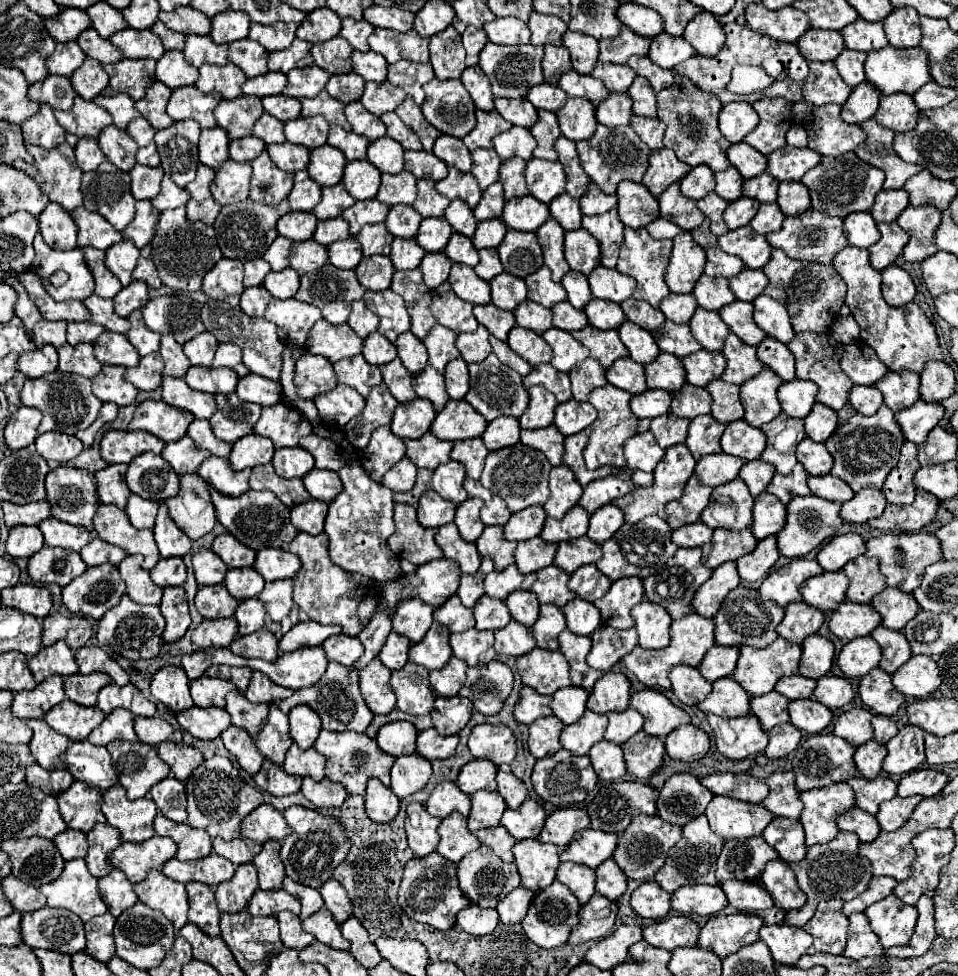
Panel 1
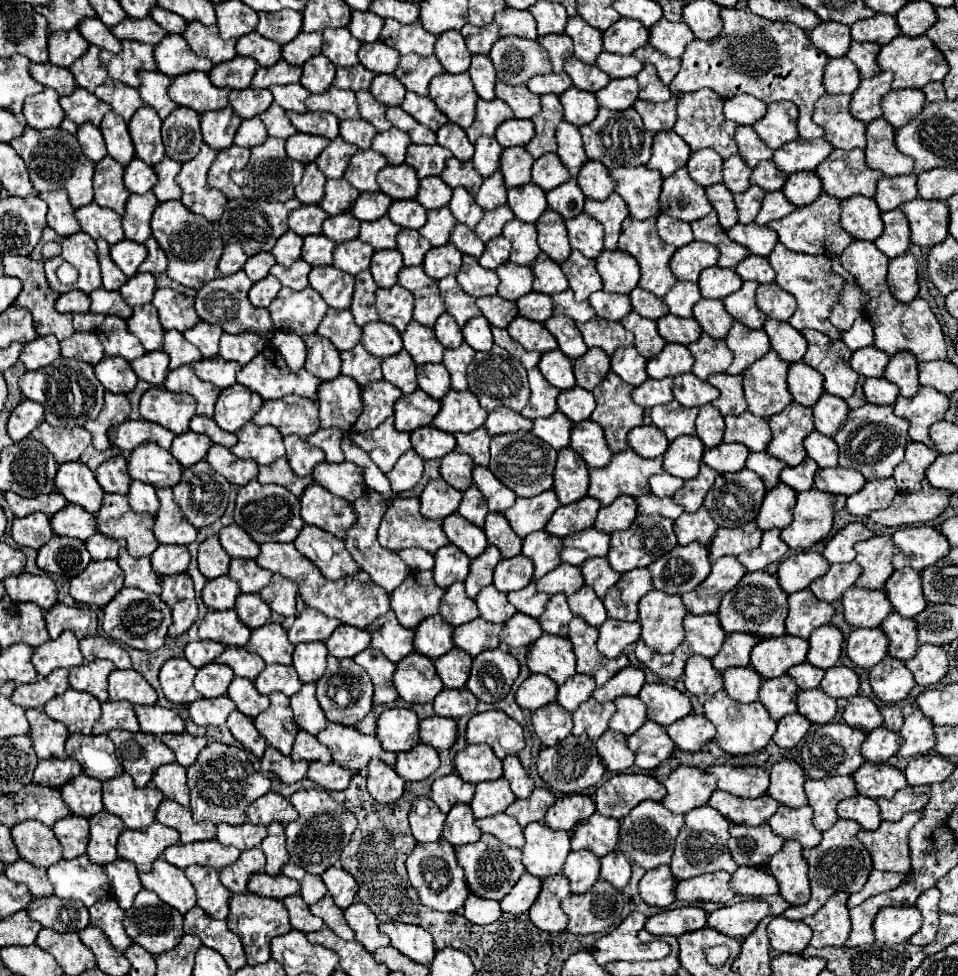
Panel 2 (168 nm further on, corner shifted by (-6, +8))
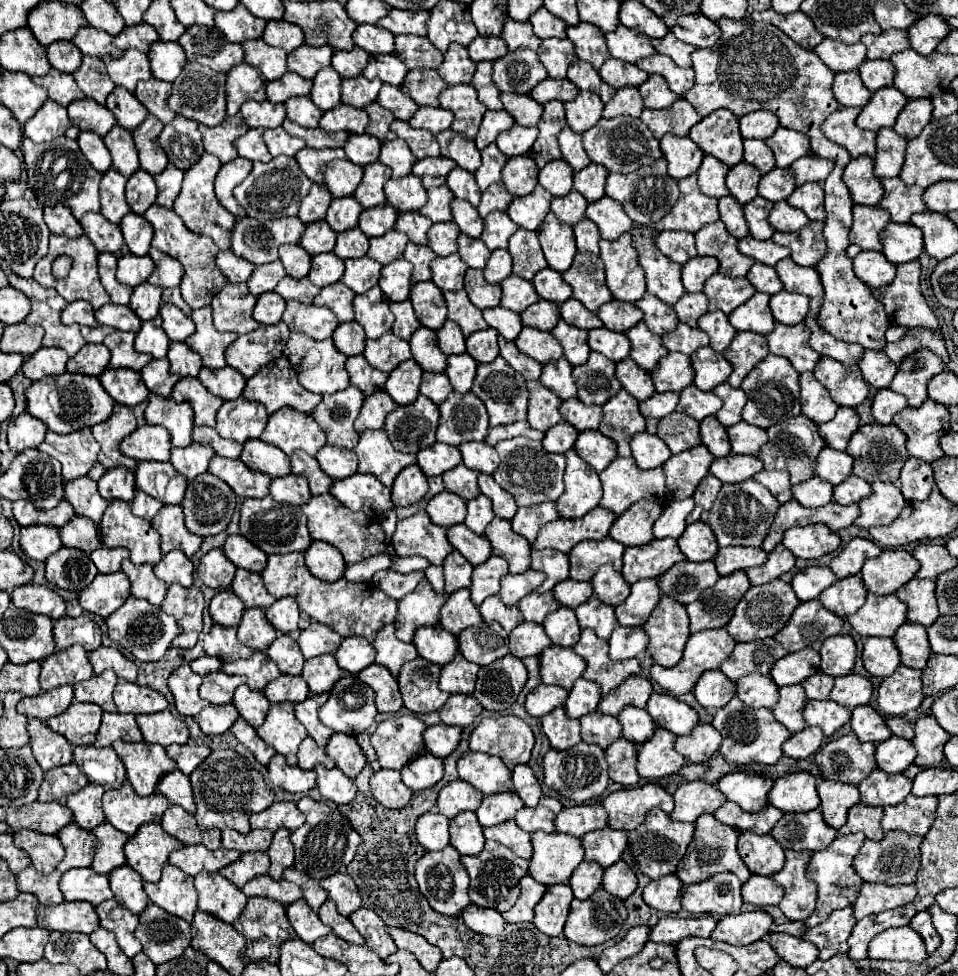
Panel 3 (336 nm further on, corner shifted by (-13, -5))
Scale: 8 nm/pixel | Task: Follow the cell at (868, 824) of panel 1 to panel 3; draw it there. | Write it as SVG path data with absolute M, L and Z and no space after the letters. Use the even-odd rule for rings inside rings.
M865 804L851 806L847 812L847 822L845 826L839 828L839 834L863 832L869 840L883 840L881 816L883 816L883 808L873 808Z

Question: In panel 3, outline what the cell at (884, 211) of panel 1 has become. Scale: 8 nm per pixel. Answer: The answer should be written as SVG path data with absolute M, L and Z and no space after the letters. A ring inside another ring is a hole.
M881 178L881 184L885 188L885 194L879 206L891 214L891 222L909 222L911 214L927 210L921 198L923 188L907 188L901 178Z

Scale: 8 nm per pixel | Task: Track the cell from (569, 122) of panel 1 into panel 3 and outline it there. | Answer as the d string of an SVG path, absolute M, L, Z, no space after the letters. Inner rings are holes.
M579 92L575 100L569 100L565 104L567 124L571 130L579 134L597 124L601 112L603 112L603 102L599 96L595 96L595 92Z

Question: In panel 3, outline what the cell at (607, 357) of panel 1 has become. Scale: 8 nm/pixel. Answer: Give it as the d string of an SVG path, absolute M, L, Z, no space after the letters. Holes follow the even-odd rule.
M597 328L589 332L589 346L595 352L605 354L613 362L621 362L629 356L629 338L609 328Z

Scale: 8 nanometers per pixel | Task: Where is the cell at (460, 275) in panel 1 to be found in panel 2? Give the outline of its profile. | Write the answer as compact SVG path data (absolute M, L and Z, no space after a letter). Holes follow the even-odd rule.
M472 255L462 257L462 267L460 267L456 279L458 279L458 285L472 297L496 295L496 287L500 283L496 271L482 269L478 259Z

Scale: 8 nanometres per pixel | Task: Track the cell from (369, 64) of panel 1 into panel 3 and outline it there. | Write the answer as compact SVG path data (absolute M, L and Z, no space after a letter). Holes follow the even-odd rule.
M395 54L371 56L367 68L363 70L365 78L379 78L381 82L387 82L391 86L399 86L405 80L405 74L407 66Z

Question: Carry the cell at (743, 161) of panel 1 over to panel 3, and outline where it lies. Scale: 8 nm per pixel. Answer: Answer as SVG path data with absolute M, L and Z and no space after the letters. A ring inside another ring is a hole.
M743 140L743 160L753 164L761 174L767 174L771 168L775 168L771 148L767 148L763 140Z

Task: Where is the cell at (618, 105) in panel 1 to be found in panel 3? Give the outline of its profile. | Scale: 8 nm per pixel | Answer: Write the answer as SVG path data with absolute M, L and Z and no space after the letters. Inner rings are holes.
M627 86L623 90L617 90L613 100L605 104L603 116L605 118L615 118L615 116L627 114L627 116L639 118L641 110L643 110L643 98L641 98L639 90L633 88L633 86Z

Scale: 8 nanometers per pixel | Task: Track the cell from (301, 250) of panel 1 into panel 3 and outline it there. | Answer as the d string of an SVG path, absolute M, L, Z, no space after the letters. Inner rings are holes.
M333 252L317 254L317 256L313 256L309 278L317 286L323 288L323 286L329 286L333 282L339 282L343 272L345 272L345 264L343 264L343 260L339 256L335 256Z

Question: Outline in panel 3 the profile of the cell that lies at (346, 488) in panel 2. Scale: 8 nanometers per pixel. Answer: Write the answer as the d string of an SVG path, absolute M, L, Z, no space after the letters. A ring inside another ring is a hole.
M359 472L349 478L335 480L331 494L353 512L367 512L367 516L381 516L383 512L393 508L391 492L387 490L387 486L379 484L375 476Z

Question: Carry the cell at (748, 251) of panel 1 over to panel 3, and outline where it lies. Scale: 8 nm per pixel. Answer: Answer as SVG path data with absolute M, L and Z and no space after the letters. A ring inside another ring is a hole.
M751 236L739 240L739 252L753 258L755 262L763 262L763 264L769 264L769 266L775 266L779 260L787 258L789 252L787 248L775 244L773 240L755 240Z

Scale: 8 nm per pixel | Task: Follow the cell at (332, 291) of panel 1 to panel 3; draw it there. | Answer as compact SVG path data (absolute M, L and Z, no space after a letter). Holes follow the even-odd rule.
M335 282L331 286L325 286L313 300L315 306L327 306L333 310L339 322L351 322L353 320L353 298L355 292L347 288L343 282Z

